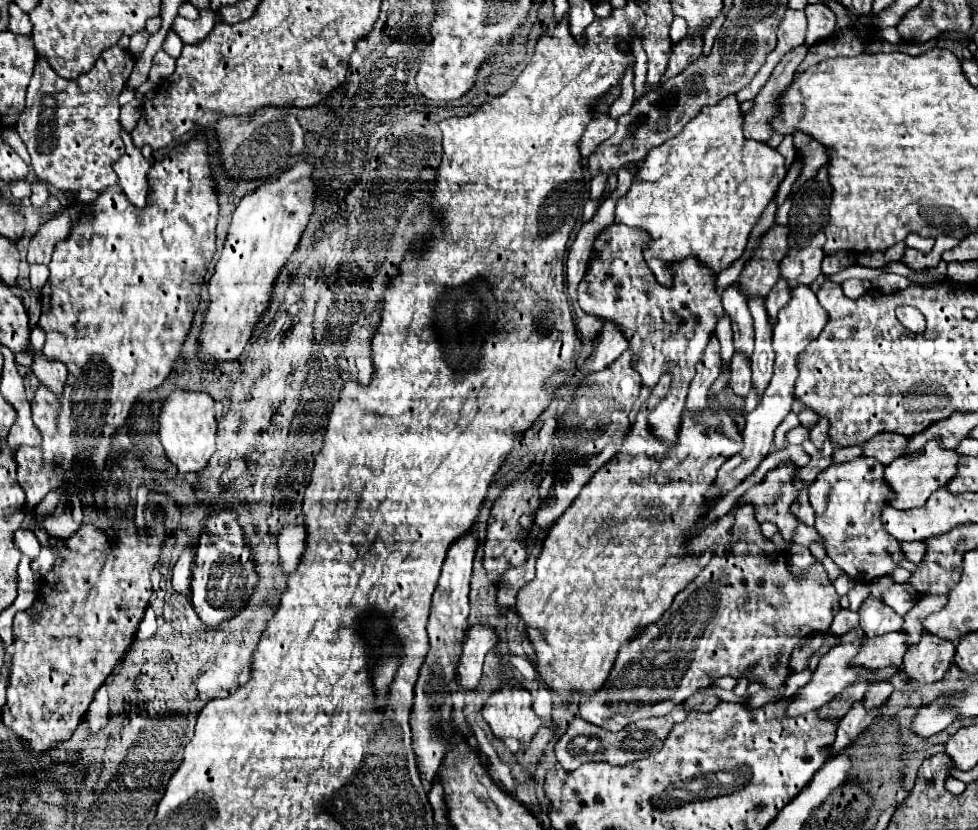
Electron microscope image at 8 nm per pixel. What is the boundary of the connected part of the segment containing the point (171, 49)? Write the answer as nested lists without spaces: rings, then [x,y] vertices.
[[[170,29],[168,35],[166,35],[166,39],[164,39],[164,43],[162,43],[162,49],[166,49],[170,57],[178,57],[180,51],[182,51],[182,47],[184,47],[184,43],[182,43],[180,35]]]

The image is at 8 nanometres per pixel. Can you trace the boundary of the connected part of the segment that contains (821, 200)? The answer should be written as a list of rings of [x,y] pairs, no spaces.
[[[828,165],[820,167],[816,177],[802,183],[802,187],[792,195],[792,209],[790,209],[790,251],[780,263],[782,277],[790,283],[790,287],[798,285],[812,285],[820,277],[820,263],[824,259],[824,227],[828,225],[828,205],[830,205],[832,187],[828,183]]]

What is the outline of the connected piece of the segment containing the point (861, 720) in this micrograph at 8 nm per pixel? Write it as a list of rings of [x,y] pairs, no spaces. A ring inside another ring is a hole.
[[[856,701],[850,711],[844,715],[844,719],[838,725],[836,731],[836,745],[834,745],[834,757],[840,755],[850,743],[856,741],[856,737],[874,721],[874,711],[870,713],[864,707],[864,701]]]

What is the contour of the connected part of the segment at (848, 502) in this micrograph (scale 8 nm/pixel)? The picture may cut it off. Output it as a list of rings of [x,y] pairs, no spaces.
[[[858,457],[846,463],[834,463],[822,471],[808,489],[810,505],[816,511],[816,531],[826,541],[830,559],[854,581],[872,583],[874,579],[898,569],[906,559],[900,541],[882,525],[882,509],[894,495],[884,479],[884,465],[874,457]]]

